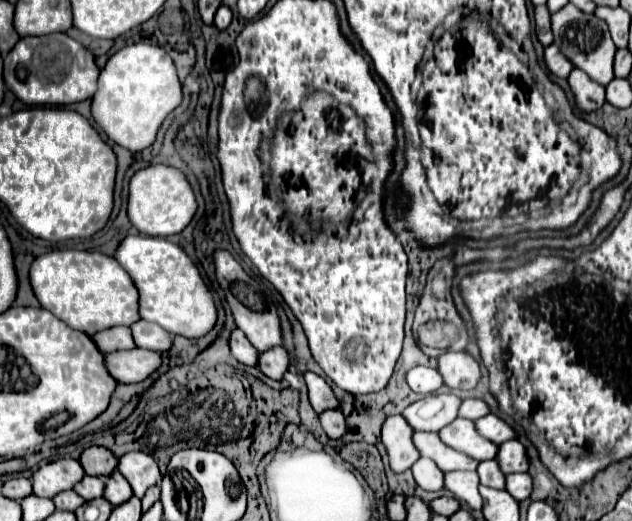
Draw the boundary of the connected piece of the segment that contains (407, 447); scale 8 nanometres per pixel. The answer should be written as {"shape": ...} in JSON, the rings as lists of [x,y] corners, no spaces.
{"shape":[[[390,415],[384,419],[380,429],[380,439],[388,455],[388,467],[392,473],[406,471],[420,455],[410,441],[412,429],[400,415]]]}

